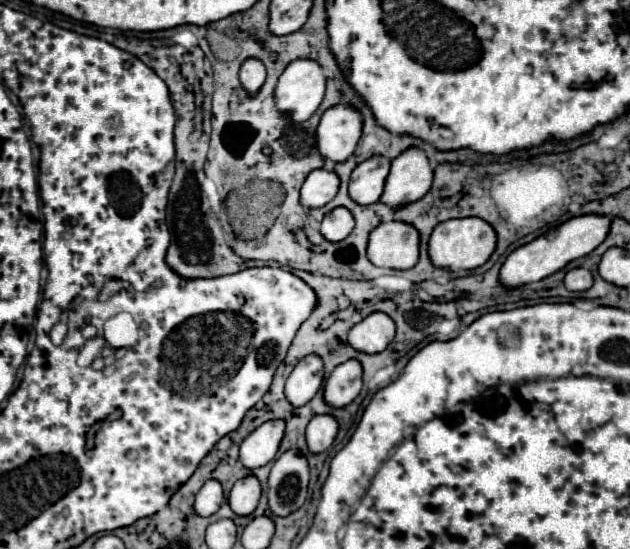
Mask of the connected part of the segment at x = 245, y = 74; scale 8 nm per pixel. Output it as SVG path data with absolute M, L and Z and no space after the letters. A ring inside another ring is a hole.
M250 58L242 64L240 68L240 84L244 86L244 90L248 90L248 94L256 94L260 90L260 86L266 80L266 68L260 60Z

